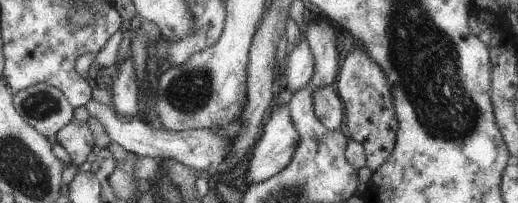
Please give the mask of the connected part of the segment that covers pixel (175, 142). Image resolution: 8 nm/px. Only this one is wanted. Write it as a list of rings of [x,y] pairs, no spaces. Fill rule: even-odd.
[[[94,98],[85,106],[88,114],[97,118],[104,128],[106,128],[111,141],[124,147],[128,153],[136,154],[137,157],[151,157],[158,160],[172,158],[173,162],[184,164],[198,171],[205,170],[214,175],[217,173],[218,166],[223,163],[224,158],[230,153],[232,142],[228,138],[224,138],[220,132],[212,132],[212,130],[206,128],[186,131],[152,128],[150,124],[143,122],[138,115],[130,119],[130,122],[122,122],[117,118],[117,112],[114,108],[100,104]]]

